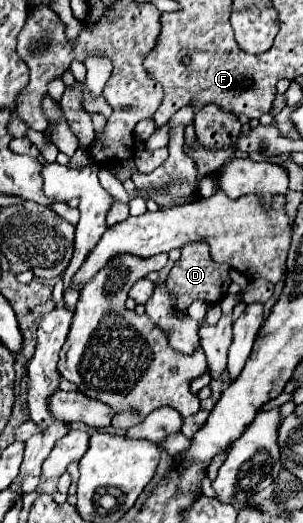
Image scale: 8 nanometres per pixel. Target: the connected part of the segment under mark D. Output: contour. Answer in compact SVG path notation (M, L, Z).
M189 242L181 248L181 258L171 268L165 284L167 284L167 288L171 288L171 294L175 294L177 308L187 310L189 304L197 298L205 300L207 304L219 302L227 294L231 278L229 278L229 268L225 268L223 264L213 262L209 246L205 242Z

